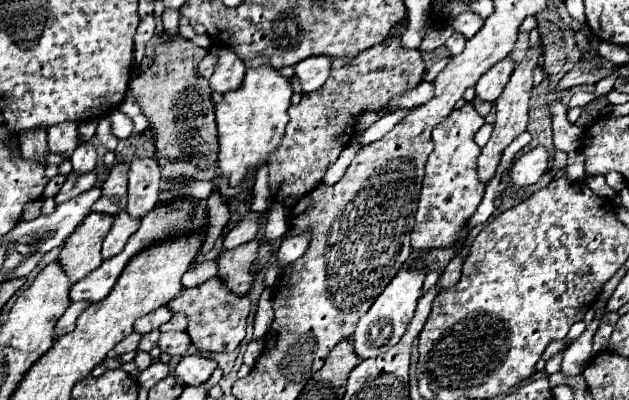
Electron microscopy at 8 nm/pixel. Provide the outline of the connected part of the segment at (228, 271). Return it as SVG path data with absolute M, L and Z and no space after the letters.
M258 239L238 245L234 249L226 249L220 253L218 261L218 277L224 279L228 289L236 295L246 295L254 283L254 261L258 257Z

